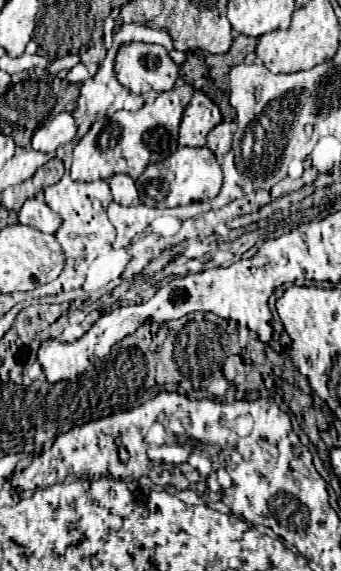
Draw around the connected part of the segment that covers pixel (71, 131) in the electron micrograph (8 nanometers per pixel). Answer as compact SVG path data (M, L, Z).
M69 112L57 114L53 120L45 120L33 134L31 146L37 152L55 152L59 146L71 142L75 138L75 120Z

